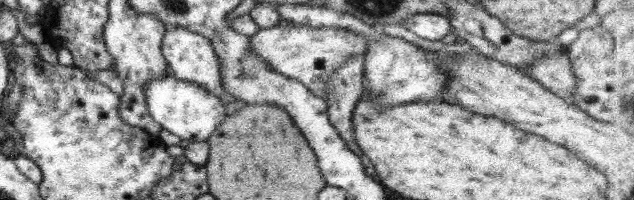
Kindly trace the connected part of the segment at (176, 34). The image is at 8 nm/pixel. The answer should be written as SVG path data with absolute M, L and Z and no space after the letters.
M183 26L167 28L163 34L161 51L167 62L169 73L178 80L194 83L196 86L207 90L210 94L217 96L224 104L234 102L236 99L225 91L220 76L220 61L213 49L209 38L187 30Z

